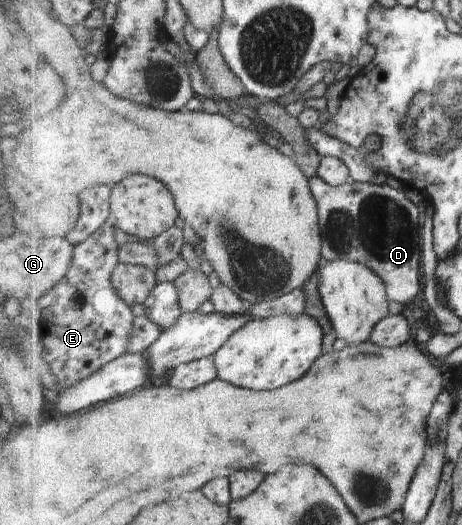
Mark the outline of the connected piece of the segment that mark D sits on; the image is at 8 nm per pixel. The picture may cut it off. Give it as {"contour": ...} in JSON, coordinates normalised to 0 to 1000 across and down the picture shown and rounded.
{"contour":[[[693,335],[671,343],[680,373],[688,379],[693,392],[703,497],[716,501],[753,493],[794,503],[827,528],[846,577],[861,575],[879,585],[883,579],[896,579],[900,560],[909,560],[909,552],[913,552],[909,514],[913,514],[916,474],[909,465],[909,450],[900,442],[905,419],[909,419],[909,394],[900,392],[900,387],[883,373],[879,356],[857,360],[844,350],[816,352],[766,343],[762,350],[749,349],[727,358]]]}

